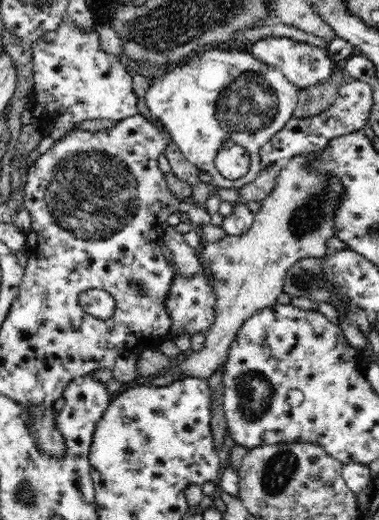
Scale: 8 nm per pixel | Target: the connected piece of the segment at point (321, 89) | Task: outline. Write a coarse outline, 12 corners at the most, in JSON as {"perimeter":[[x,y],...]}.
{"perimeter":[[337,63],[331,79],[299,90],[293,117],[313,117],[335,103],[348,77]]}

